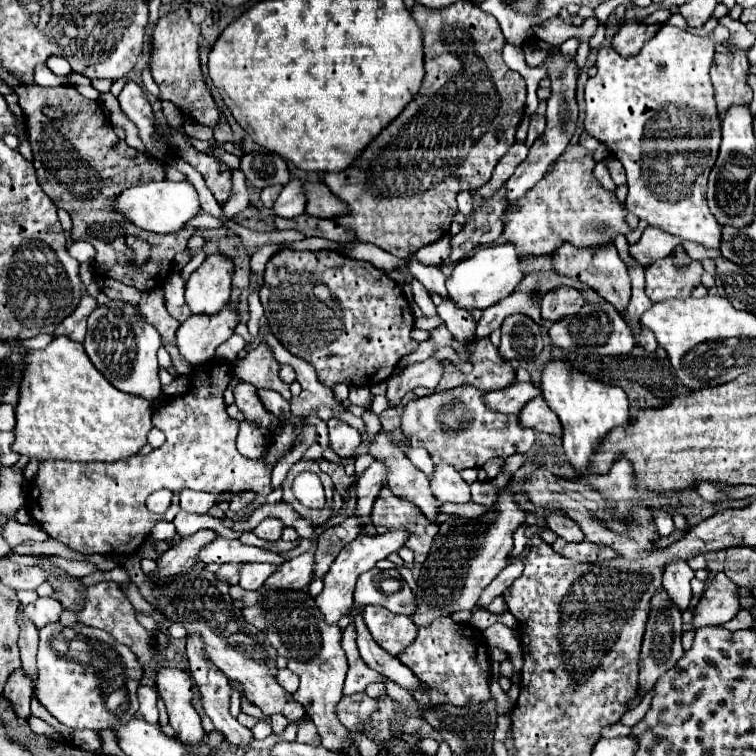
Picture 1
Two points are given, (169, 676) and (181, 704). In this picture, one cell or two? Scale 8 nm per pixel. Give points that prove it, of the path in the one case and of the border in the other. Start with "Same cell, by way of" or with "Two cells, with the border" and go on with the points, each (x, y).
Same cell, by way of (179, 690)

